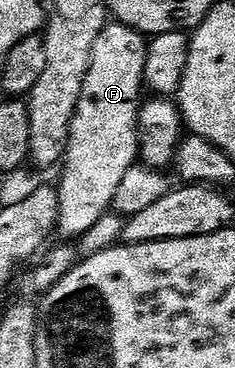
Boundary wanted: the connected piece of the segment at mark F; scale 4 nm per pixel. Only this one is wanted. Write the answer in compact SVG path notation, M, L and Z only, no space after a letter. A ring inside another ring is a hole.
M117 22L107 23L103 32L96 38L96 44L92 48L91 66L88 67L87 77L84 78L83 93L80 94L79 104L75 107L75 116L71 120L70 128L70 141L67 142L67 148L65 152L64 161L62 164L62 178L58 182L58 216L57 216L57 233L63 239L76 240L81 238L84 233L92 228L100 220L100 218L109 213L109 210L113 207L115 196L118 192L118 188L126 176L126 172L135 165L135 162L140 156L140 141L138 138L138 109L140 107L140 101L143 99L142 92L144 93L144 81L142 75L144 74L144 62L146 61L146 46L148 40L143 33L138 32L135 28L129 28L127 24L120 24Z

